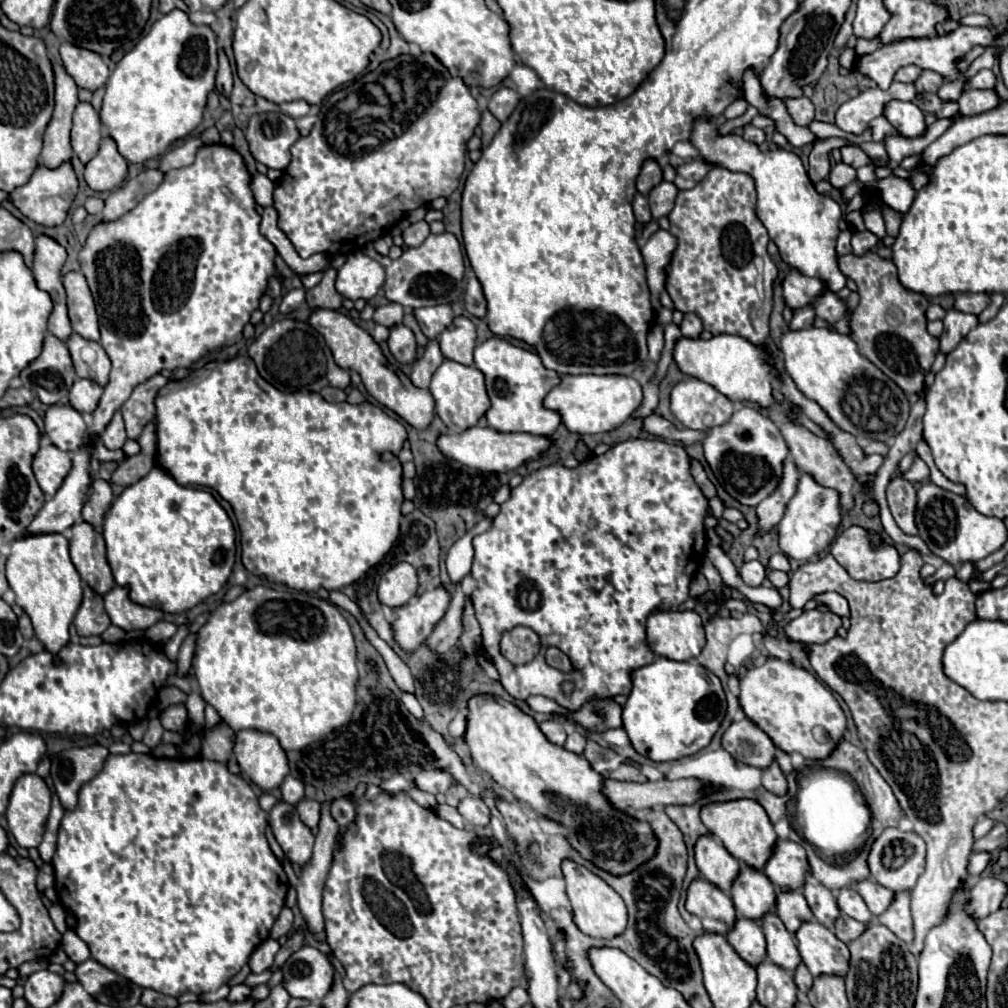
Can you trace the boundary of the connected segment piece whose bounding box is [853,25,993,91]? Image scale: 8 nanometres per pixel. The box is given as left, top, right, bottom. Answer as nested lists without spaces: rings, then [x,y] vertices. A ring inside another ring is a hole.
[[[961,25],[955,31],[951,31],[947,37],[935,37],[931,41],[901,41],[901,43],[895,43],[895,45],[879,47],[875,53],[857,57],[855,65],[853,65],[853,71],[861,73],[861,75],[865,75],[869,79],[873,79],[883,91],[889,89],[889,85],[893,81],[893,73],[899,67],[905,67],[905,65],[917,65],[921,69],[931,69],[931,71],[939,73],[945,79],[945,83],[949,83],[949,81],[955,81],[957,75],[959,75],[959,71],[953,67],[953,61],[957,57],[963,57],[965,53],[969,53],[975,45],[989,47],[991,43],[993,43],[993,33],[989,29]]]

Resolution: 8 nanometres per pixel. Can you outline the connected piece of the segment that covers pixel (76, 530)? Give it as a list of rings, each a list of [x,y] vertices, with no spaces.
[[[77,521],[69,529],[69,553],[81,579],[99,595],[105,595],[113,585],[113,573],[105,559],[105,541],[99,531],[87,521]]]

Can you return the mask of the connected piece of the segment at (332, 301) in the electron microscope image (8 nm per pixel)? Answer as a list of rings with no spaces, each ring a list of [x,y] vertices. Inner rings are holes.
[[[329,267],[313,289],[307,289],[307,305],[313,309],[339,309],[343,297],[335,289],[335,269]]]

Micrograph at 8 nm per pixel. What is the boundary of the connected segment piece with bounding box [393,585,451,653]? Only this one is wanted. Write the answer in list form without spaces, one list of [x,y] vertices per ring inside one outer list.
[[[439,585],[427,589],[423,595],[411,599],[407,605],[395,609],[397,621],[393,623],[395,641],[407,651],[415,651],[445,615],[451,601],[451,593]]]

